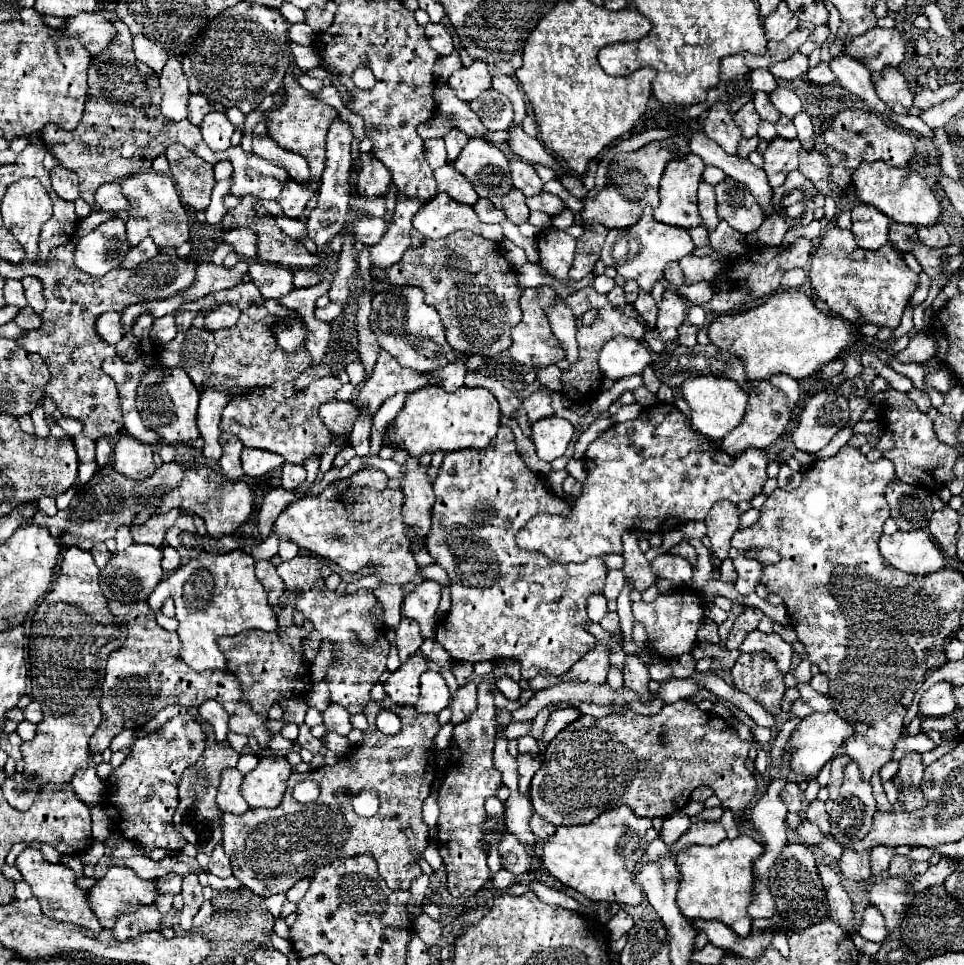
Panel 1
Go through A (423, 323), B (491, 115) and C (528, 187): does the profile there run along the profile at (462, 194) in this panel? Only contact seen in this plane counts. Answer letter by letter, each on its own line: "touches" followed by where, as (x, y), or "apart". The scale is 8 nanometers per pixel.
A: apart
B: apart
C: apart

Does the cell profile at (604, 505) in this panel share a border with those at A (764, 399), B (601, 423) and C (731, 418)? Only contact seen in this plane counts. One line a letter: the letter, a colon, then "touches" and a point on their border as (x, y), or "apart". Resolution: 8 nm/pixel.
A: touches (748, 449)
B: touches (595, 439)
C: touches (709, 440)

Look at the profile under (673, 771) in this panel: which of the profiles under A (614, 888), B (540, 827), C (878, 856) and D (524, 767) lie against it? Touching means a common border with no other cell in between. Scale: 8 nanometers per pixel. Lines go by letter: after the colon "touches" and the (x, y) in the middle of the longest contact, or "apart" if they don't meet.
A: touches (603, 812)
B: touches (545, 819)
C: apart
D: touches (534, 774)

